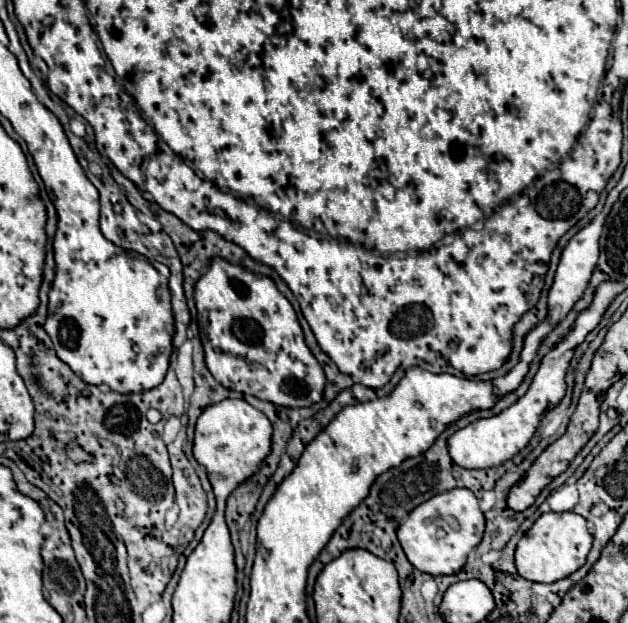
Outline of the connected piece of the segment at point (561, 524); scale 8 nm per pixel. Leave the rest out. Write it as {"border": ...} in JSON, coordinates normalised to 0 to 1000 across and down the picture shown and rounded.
{"border":[[[866,823],[854,833],[844,852],[828,865],[822,878],[822,913],[825,920],[854,936],[882,936],[914,917],[920,917],[943,881],[943,856],[936,836],[920,823]]]}

